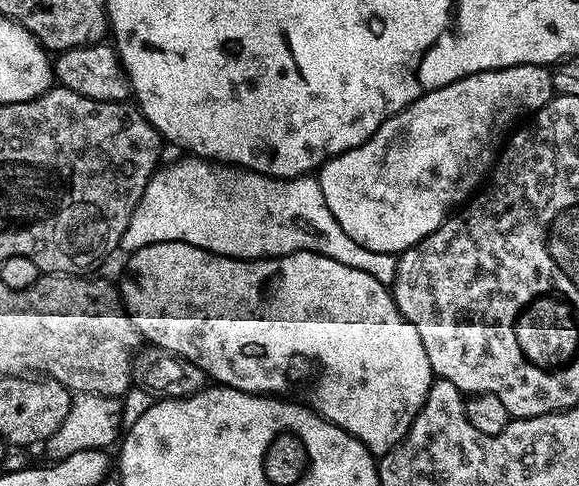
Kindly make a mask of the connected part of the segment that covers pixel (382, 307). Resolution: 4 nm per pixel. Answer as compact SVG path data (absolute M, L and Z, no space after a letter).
M162 241L149 247L141 247L136 253L130 254L129 261L131 278L121 285L123 308L131 316L131 322L135 324L140 338L147 345L156 345L177 357L189 359L189 363L201 367L203 374L212 382L228 385L230 389L260 395L294 395L327 421L357 438L372 454L386 455L406 438L413 419L419 414L427 398L433 380L431 364L429 355L425 355L425 343L421 343L421 335L417 335L417 327L413 327L413 323L409 323L409 319L401 315L392 290L373 279L369 271L357 271L357 267L345 267L345 263L337 263L337 259L329 259L325 255L309 251L291 253L287 257L240 259L221 257L208 249L193 247L184 241Z

